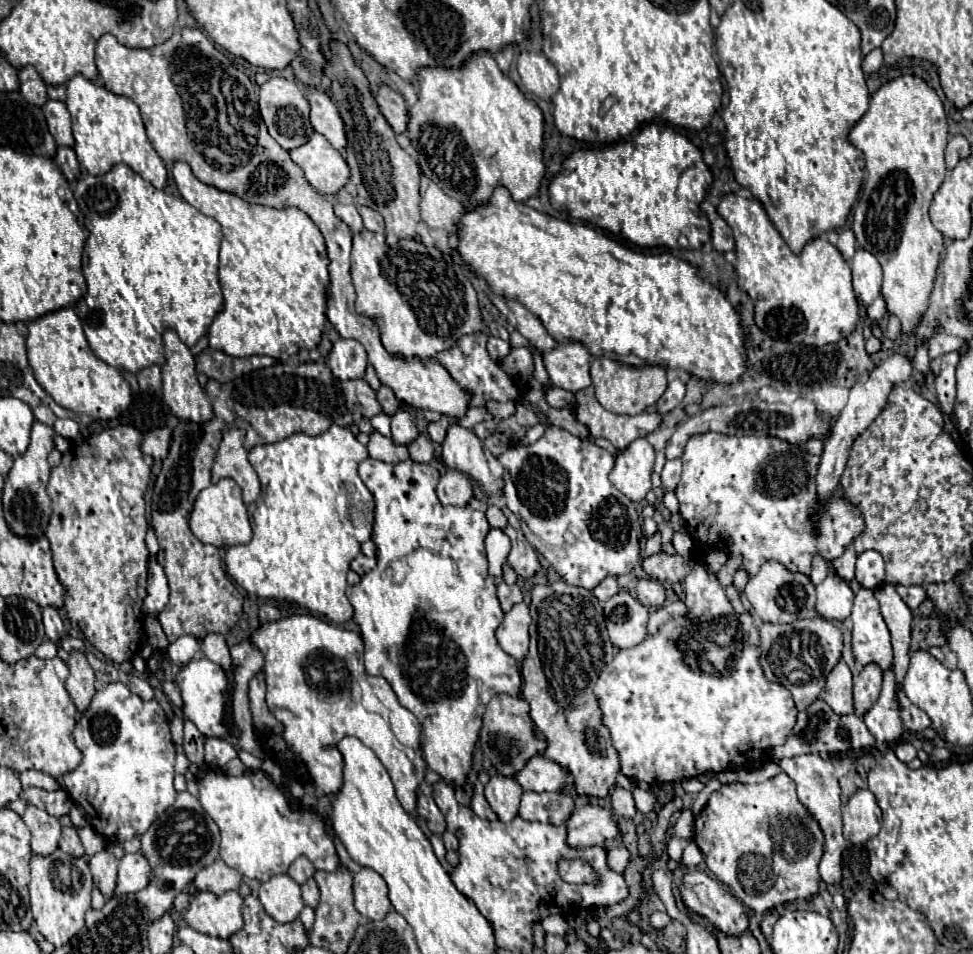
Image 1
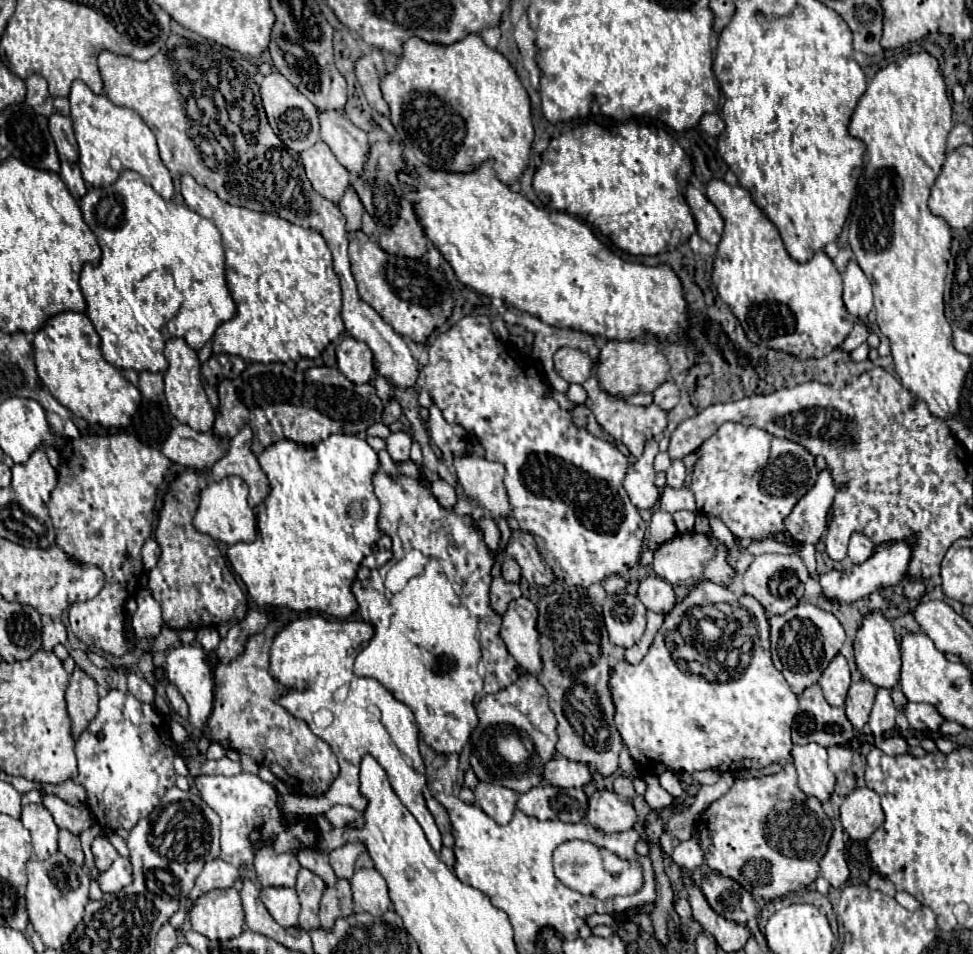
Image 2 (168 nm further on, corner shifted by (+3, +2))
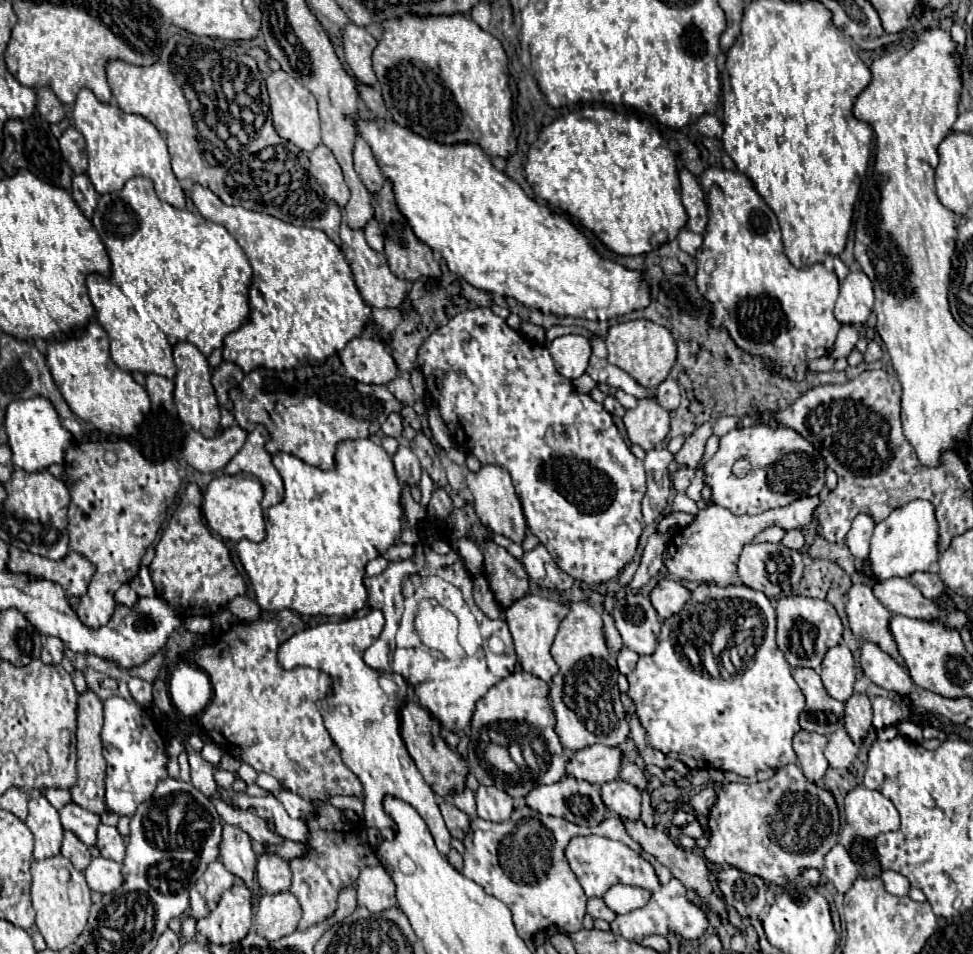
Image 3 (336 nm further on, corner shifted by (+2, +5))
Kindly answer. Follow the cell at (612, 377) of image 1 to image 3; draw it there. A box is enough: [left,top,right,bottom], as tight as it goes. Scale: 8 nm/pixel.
[604,320,676,388]

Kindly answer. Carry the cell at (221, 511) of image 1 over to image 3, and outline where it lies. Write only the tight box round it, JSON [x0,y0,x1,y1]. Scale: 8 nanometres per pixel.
[204,474,266,542]

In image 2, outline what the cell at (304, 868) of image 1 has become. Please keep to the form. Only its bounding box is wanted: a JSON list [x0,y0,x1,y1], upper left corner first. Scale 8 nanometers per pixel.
[255,851,301,887]

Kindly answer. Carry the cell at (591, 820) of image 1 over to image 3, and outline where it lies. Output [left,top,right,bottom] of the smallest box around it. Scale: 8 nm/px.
[602,780,640,820]

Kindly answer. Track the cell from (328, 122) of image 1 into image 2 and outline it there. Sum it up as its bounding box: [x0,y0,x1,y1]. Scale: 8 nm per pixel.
[317,111,369,175]

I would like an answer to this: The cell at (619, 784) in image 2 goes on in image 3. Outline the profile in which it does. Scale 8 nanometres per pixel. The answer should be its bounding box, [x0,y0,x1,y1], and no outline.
[620,764,648,790]

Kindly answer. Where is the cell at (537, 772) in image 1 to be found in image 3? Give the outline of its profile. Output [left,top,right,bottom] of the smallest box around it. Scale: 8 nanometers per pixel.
[566,744,622,784]

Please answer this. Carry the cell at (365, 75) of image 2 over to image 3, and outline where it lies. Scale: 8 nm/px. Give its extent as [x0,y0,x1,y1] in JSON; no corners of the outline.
[342,22,376,86]

